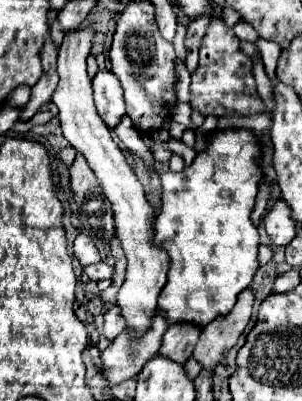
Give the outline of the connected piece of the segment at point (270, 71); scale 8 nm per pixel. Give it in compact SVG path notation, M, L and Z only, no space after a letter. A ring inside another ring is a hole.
M258 38L255 44L261 53L267 75L272 83L276 84L278 79L275 71L277 68L278 58L282 52L280 45L276 42L262 38Z

